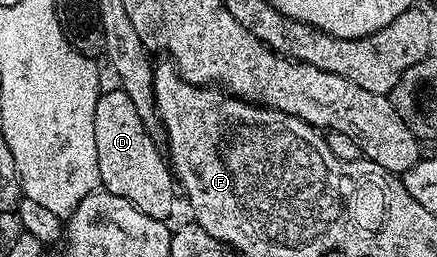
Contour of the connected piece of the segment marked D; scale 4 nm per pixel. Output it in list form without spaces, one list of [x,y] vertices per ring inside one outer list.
[[[119,87],[106,88],[95,103],[95,151],[104,192],[127,199],[127,203],[139,207],[143,215],[151,215],[151,219],[165,221],[173,213],[175,174],[163,153],[161,158],[157,144],[143,119],[139,119],[131,95]]]

